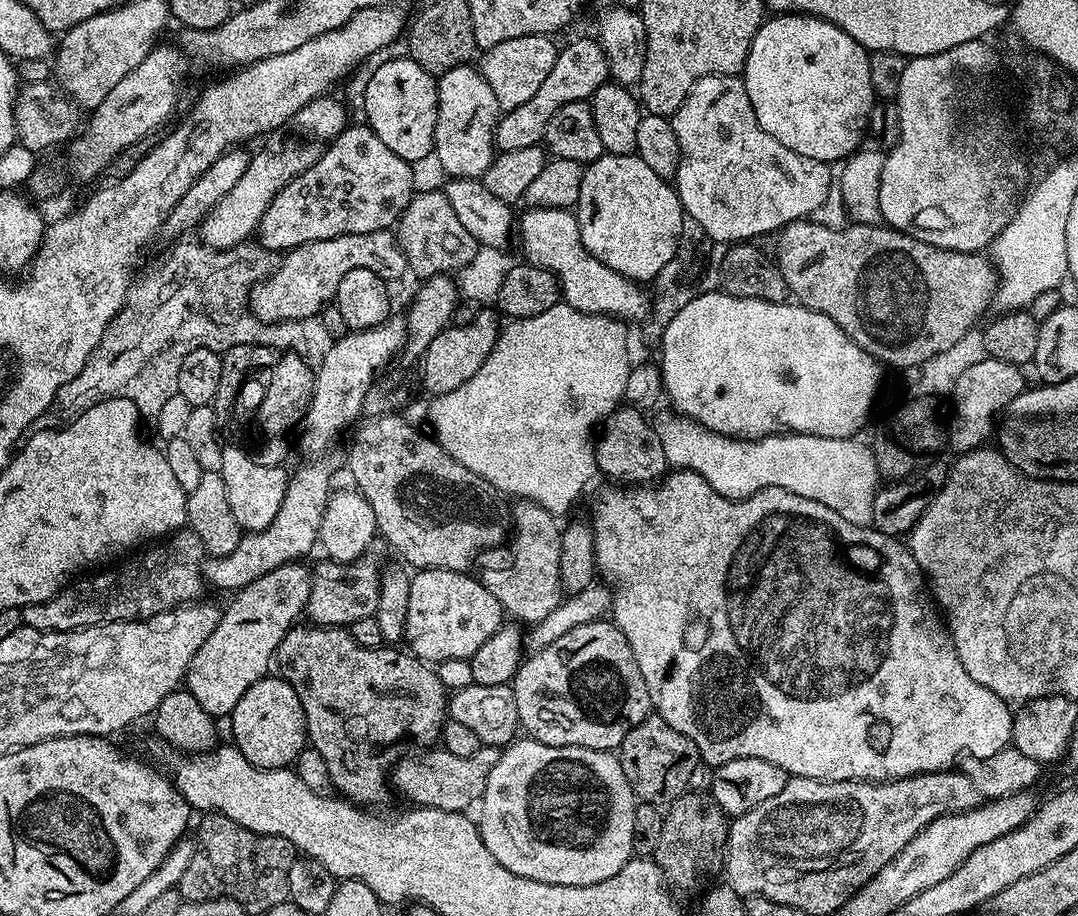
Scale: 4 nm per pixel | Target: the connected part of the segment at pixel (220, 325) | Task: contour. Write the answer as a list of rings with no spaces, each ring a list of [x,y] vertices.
[[[200,242],[195,243],[178,245],[165,258],[164,265],[156,272],[156,277],[148,285],[143,285],[140,312],[127,312],[123,309],[110,321],[98,346],[92,351],[79,374],[58,390],[47,411],[47,427],[59,428],[69,424],[86,410],[90,410],[90,406],[103,400],[128,399],[132,396],[132,388],[136,388],[136,384],[140,384],[140,388],[148,388],[144,396],[156,396],[156,392],[160,392],[160,388],[156,388],[156,380],[140,380],[140,376],[160,376],[160,372],[168,372],[168,376],[178,376],[176,368],[181,368],[182,358],[186,358],[186,354],[190,354],[190,350],[195,348],[212,348],[222,354],[230,346],[261,344],[267,348],[287,350],[293,356],[303,356],[312,362],[320,361],[328,353],[328,346],[334,336],[333,333],[320,333],[319,319],[281,320],[278,324],[268,324],[252,313],[250,289],[259,280],[272,275],[278,263],[277,253],[262,247],[259,242],[245,242],[236,248],[225,250],[209,248]]]

